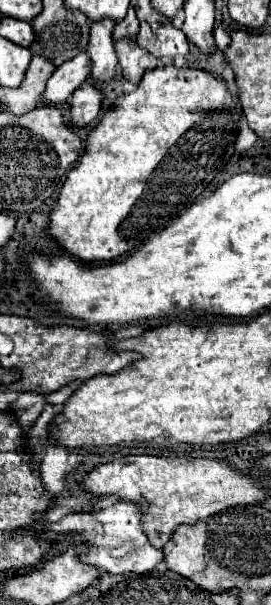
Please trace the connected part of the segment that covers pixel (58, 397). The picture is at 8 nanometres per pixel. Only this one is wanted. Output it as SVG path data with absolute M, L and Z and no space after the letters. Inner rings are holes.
M65 385L65 387L61 387L59 391L47 395L47 403L53 405L53 407L55 407L55 405L63 405L71 393L73 393L73 387L71 387L71 385Z

